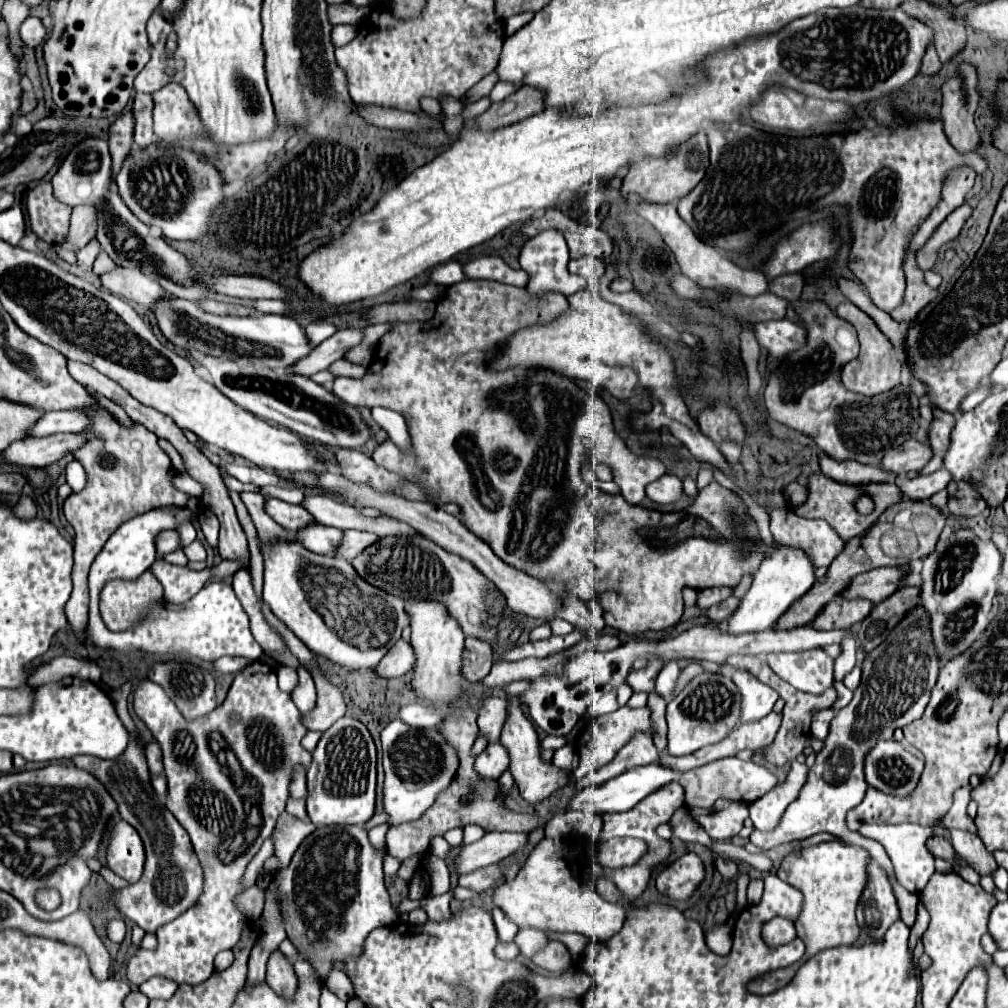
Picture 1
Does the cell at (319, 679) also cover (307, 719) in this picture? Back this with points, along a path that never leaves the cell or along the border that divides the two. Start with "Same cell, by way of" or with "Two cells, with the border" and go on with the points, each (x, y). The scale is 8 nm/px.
Same cell, by way of (321, 711)

